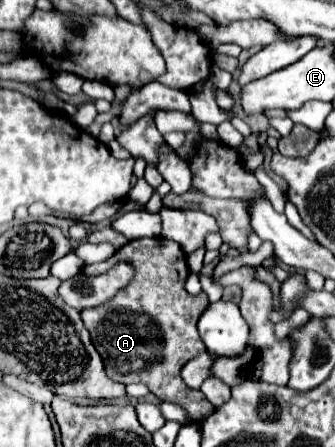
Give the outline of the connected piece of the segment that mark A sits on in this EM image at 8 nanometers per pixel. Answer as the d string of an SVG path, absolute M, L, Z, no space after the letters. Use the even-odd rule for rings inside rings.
M145 237L129 241L103 263L85 265L83 273L105 273L121 259L127 259L135 265L135 279L121 289L113 301L101 305L99 309L95 307L81 311L81 319L91 333L93 345L103 357L105 373L109 379L123 385L147 385L151 395L157 399L187 409L187 415L193 421L207 419L215 407L201 391L189 389L179 377L183 363L205 351L205 345L197 335L197 319L209 305L207 297L193 297L185 291L185 279L189 275L185 253L169 239Z

